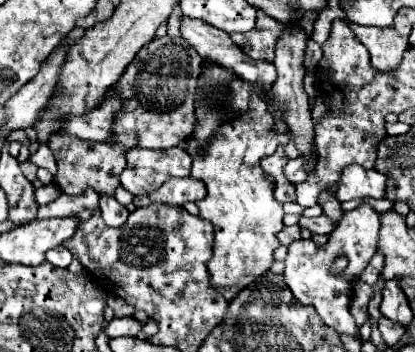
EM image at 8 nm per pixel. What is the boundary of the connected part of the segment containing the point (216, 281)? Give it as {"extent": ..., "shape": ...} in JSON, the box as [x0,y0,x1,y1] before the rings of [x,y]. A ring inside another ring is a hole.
{"extent":[190,98,288,300],"shape":[[[258,98],[250,102],[246,118],[234,118],[210,138],[210,146],[192,160],[190,176],[206,184],[206,198],[196,202],[200,216],[214,224],[214,254],[208,262],[210,282],[226,298],[232,300],[240,290],[268,272],[274,262],[274,250],[280,246],[276,234],[284,228],[284,210],[274,200],[274,180],[262,172],[260,158],[270,156],[278,144],[286,144],[288,136],[270,132],[272,126],[266,104]]]}

